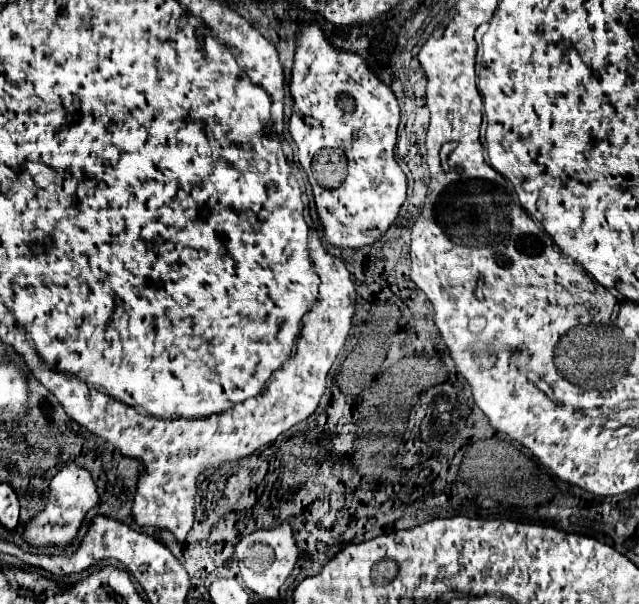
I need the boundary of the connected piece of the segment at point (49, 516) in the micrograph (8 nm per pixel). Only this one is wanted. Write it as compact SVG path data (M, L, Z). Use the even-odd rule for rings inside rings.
M74 463L68 464L51 480L45 508L31 522L25 524L23 528L25 540L35 548L43 548L43 546L67 548L75 538L85 514L89 512L89 508L97 505L97 502L99 495L90 472Z

